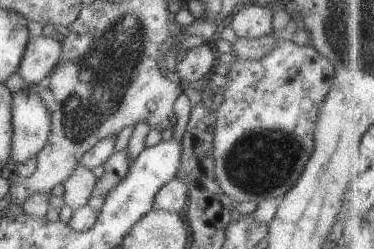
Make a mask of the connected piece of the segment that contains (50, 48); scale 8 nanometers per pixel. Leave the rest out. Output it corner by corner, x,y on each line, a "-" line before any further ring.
47,35
30,36
27,39
23,58
17,73
29,87
37,84
43,77
49,76
53,67
58,66
61,55
61,43

